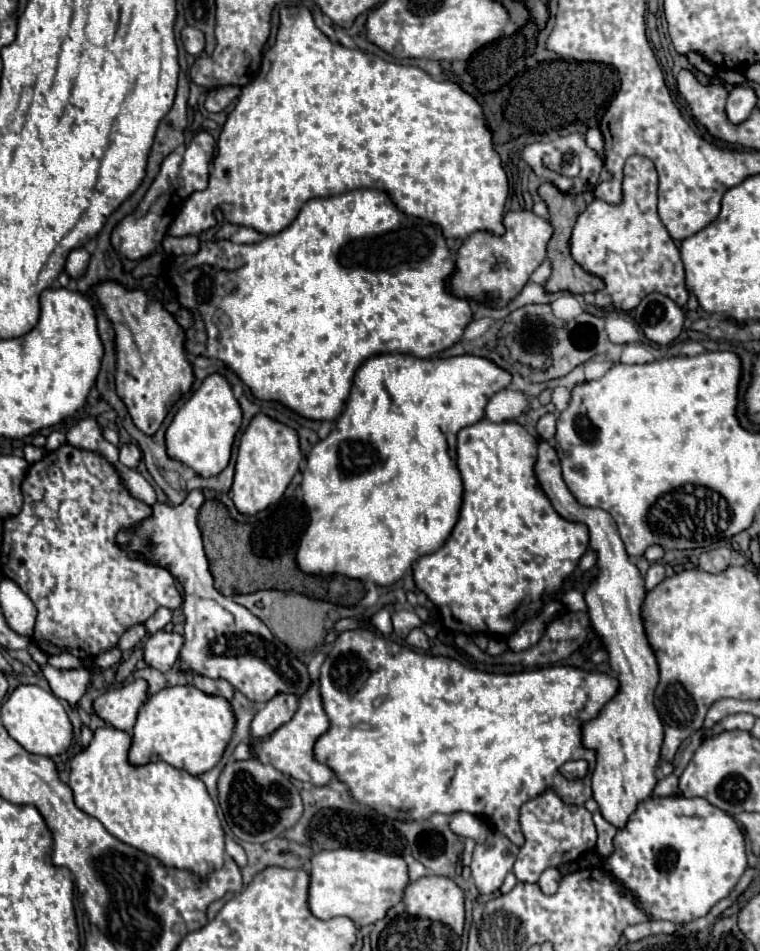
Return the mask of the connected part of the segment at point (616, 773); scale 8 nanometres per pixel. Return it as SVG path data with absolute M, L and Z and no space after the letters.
M547 441L539 443L533 469L537 483L551 501L553 509L567 521L587 525L591 535L589 547L597 553L595 575L583 597L587 603L591 629L601 639L603 649L607 651L607 661L619 681L619 691L609 703L605 703L595 719L583 723L581 735L583 747L595 751L597 755L597 765L591 775L593 799L597 801L601 815L611 825L621 829L625 827L629 815L635 811L637 803L649 799L653 793L653 787L657 783L659 751L663 743L663 725L653 705L653 693L659 683L659 667L641 621L645 585L639 569L627 557L625 545L617 533L611 515L603 509L583 507L575 501L561 477L559 457Z

